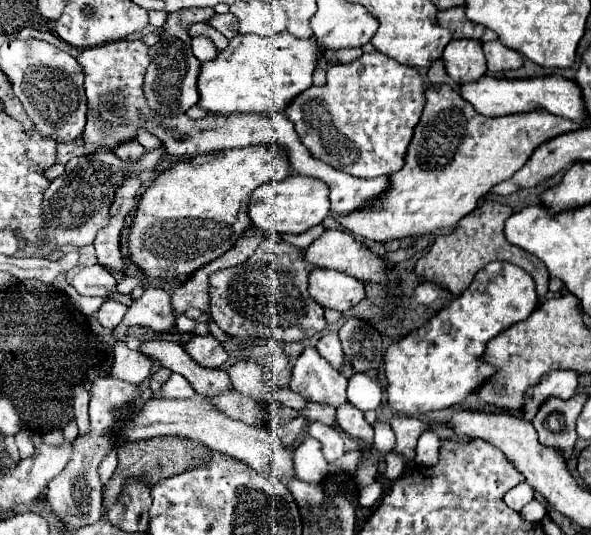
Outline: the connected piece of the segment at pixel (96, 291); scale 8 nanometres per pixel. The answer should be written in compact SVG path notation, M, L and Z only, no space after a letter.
M100 264L76 272L70 280L74 290L82 296L112 296L116 294L116 278Z

